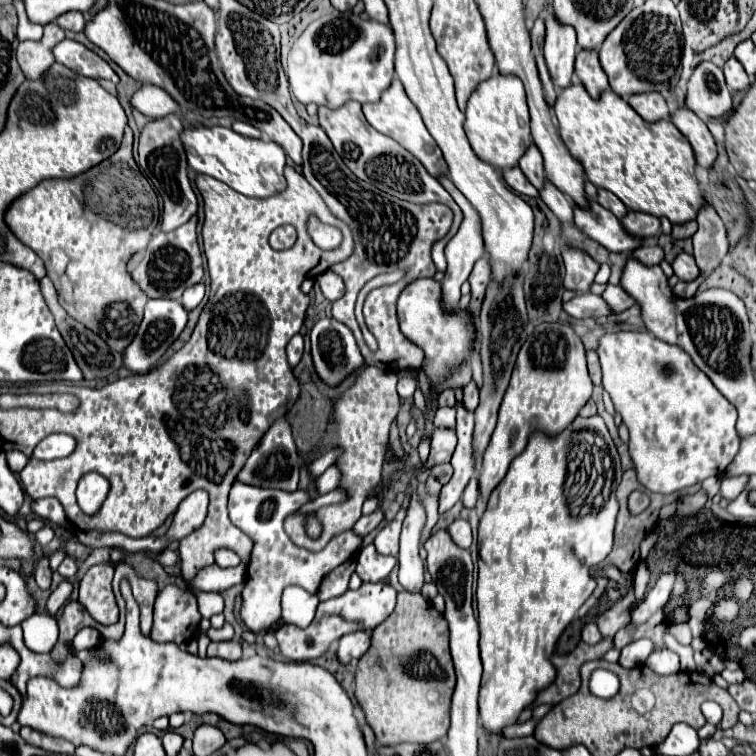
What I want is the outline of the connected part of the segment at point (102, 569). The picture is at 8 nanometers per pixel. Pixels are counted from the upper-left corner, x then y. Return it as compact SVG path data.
M105 563L105 565L93 565L79 583L77 601L101 625L111 625L117 623L119 619L119 609L115 603L111 581L113 581L113 567Z

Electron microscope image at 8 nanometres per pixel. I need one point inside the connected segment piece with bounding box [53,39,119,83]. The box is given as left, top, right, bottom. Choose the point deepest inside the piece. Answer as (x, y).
(71, 54)

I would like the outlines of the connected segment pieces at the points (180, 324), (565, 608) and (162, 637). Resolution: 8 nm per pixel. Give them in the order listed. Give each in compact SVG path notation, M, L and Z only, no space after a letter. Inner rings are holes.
M149 299L147 305L145 305L143 321L141 321L141 325L139 325L133 341L123 351L123 365L131 373L137 373L137 375L151 371L159 363L159 359L163 357L163 353L171 347L171 343L179 337L179 333L183 331L185 325L187 325L187 311L181 307L179 301Z
M577 416L575 421L559 435L551 437L551 435L543 435L541 431L533 431L529 435L525 451L511 461L507 475L493 489L487 507L479 519L479 563L477 563L479 565L477 609L479 609L479 633L481 633L479 649L483 661L479 717L481 717L481 725L487 731L501 735L501 729L513 725L519 713L529 703L533 703L533 695L537 695L541 687L547 687L547 683L555 679L555 667L551 665L549 659L553 655L555 643L563 633L563 629L573 621L577 609L593 593L597 585L593 577L595 565L603 563L605 557L611 553L613 527L617 517L615 490L622 475L620 456L606 424L603 423L603 417ZM605 443L607 453L615 464L613 465L615 479L609 481L605 477L605 469L601 469L601 449L605 449ZM569 445L571 449L567 455L569 461L569 469L567 469L565 447Z
M167 585L155 599L151 639L157 643L173 641L181 645L199 631L199 621L201 615L195 597L175 585Z

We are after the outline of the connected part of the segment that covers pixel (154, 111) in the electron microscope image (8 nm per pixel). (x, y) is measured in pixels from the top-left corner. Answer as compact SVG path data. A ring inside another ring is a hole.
M143 85L137 93L133 93L131 105L147 117L165 117L179 111L179 103L165 89L155 85Z

